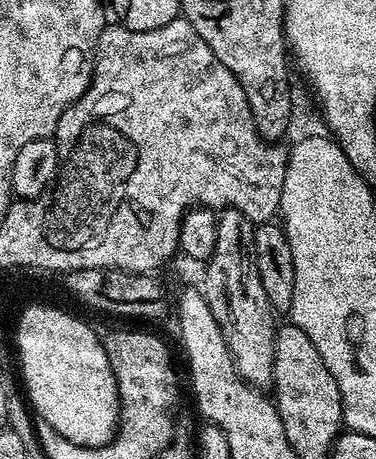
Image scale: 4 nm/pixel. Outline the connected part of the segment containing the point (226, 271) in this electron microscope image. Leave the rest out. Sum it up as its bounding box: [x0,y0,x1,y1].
[202,208,277,390]

